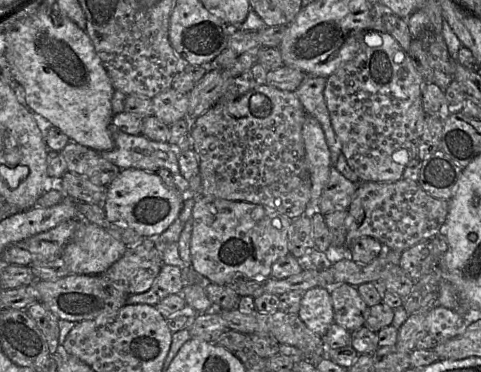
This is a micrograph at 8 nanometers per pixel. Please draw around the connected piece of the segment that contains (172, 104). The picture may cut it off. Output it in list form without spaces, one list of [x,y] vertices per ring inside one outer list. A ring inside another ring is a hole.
[[[171,87],[152,99],[153,115],[170,126],[187,117],[188,94],[182,94]]]

